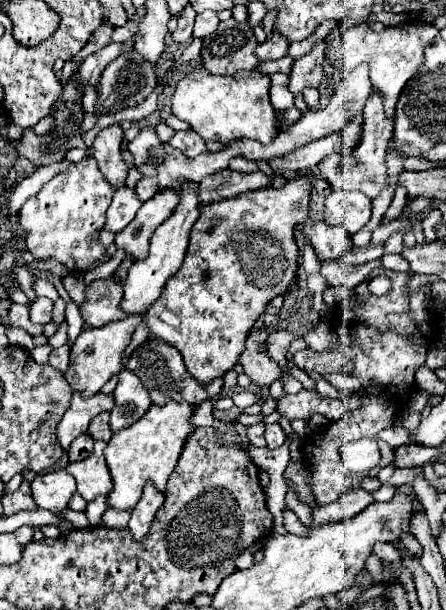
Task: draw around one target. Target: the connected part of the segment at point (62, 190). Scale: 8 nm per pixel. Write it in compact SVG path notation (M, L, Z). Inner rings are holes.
M90 156L70 164L66 172L46 182L36 196L26 200L18 218L28 232L26 246L36 260L56 260L68 274L84 274L96 262L106 262L110 256L100 244L100 230L104 228L106 210L112 202L114 188L100 174L96 160Z

